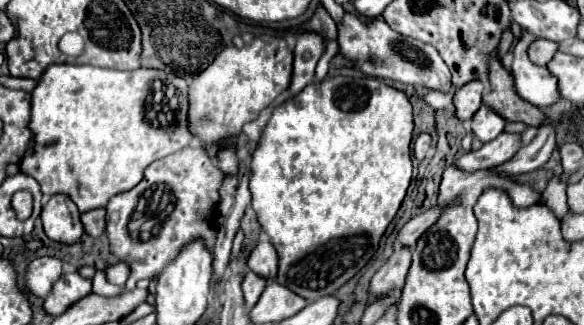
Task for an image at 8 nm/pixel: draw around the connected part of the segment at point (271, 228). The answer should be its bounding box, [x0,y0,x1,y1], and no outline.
[252,76,412,302]

